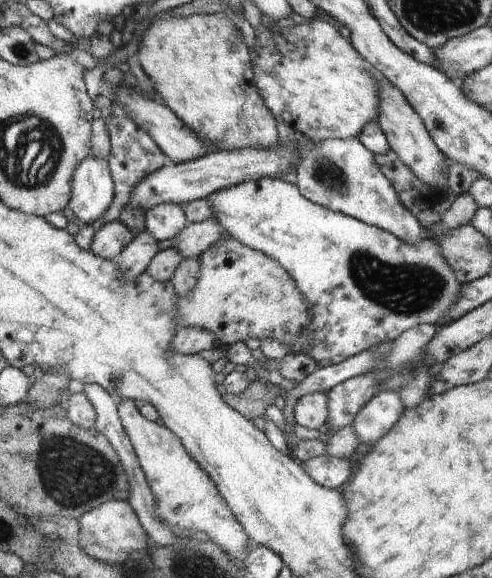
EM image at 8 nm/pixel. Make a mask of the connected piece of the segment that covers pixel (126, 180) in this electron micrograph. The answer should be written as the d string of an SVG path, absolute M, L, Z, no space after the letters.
M113 97L111 102L110 114L103 117L103 120L109 129L111 142L111 151L107 160L110 163L111 175L114 177L115 199L105 217L100 219L99 222L92 223L95 231L98 231L106 222L119 219L122 209L131 201L135 187L143 182L148 175L154 174L155 171L162 170L163 167L168 167L173 163L171 158L159 147L159 144L151 138L151 134L136 124L135 117L131 115L124 103L114 100Z

